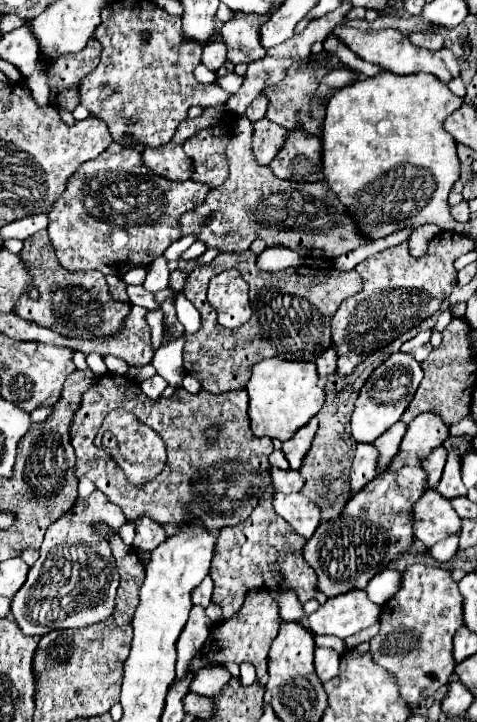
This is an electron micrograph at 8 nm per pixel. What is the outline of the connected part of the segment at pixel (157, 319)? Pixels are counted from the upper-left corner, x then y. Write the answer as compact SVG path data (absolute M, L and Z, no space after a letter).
M146 316L148 326L152 328L152 348L158 348L162 344L162 316Z

